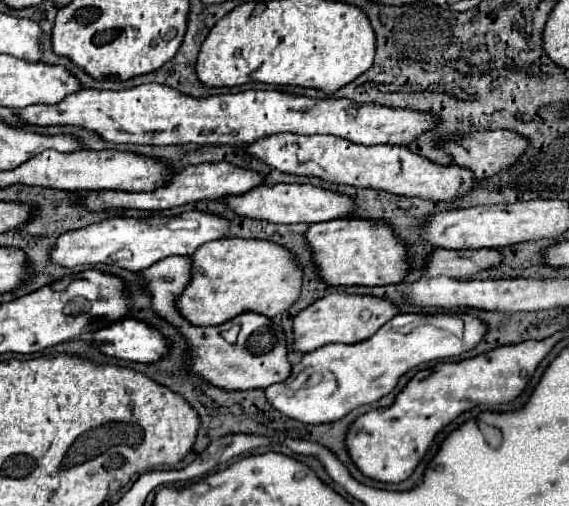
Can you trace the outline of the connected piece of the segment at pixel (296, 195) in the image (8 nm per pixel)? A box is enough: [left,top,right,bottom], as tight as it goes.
[222,183,354,223]

